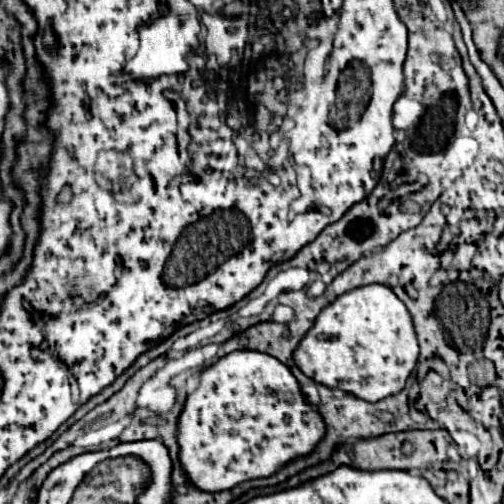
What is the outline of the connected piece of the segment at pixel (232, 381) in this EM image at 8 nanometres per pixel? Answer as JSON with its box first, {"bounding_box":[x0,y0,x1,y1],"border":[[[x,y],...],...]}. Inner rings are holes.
{"bounding_box":[176,350,324,492],"border":[[[254,350],[230,352],[200,372],[200,386],[186,396],[176,430],[182,470],[186,472],[186,478],[204,492],[222,492],[246,480],[270,476],[296,456],[308,454],[324,434],[324,420],[304,400],[292,372],[270,354]],[[284,394],[292,394],[294,400],[286,402]]]}

